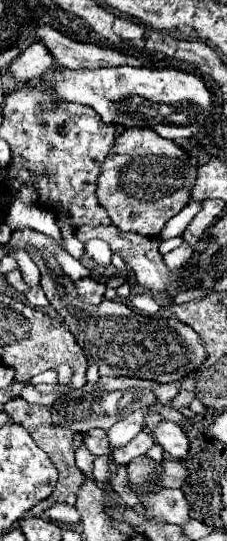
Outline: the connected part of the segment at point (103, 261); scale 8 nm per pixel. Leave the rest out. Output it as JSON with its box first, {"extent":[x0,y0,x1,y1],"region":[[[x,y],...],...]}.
{"extent":[85,241,111,267],"region":[[[87,241],[85,243],[85,253],[99,267],[109,267],[111,265],[111,249],[107,247],[105,241]]]}

